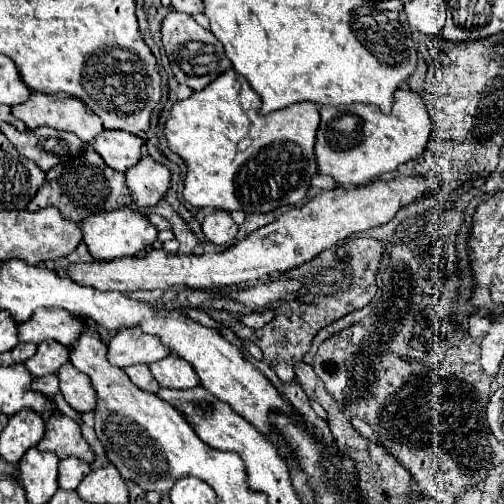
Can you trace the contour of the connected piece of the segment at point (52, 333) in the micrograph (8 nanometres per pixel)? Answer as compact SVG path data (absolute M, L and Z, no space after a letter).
M42 307L38 311L34 311L34 315L26 321L18 325L18 339L20 341L28 341L28 343L42 343L48 339L54 339L66 347L70 347L70 343L74 343L78 339L82 331L82 321L64 311L64 309L50 309L50 307Z

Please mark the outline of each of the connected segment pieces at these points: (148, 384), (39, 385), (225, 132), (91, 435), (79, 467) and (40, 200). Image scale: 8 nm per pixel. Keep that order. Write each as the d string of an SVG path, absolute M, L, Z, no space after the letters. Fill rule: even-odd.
M130 365L130 367L126 367L124 371L126 371L126 375L130 377L130 381L132 381L136 387L140 387L140 389L144 389L144 391L148 391L148 393L156 393L156 391L160 389L160 385L158 385L158 381L154 379L154 375L150 373L148 365Z
M56 375L34 377L34 379L32 379L32 391L42 393L44 397L52 399L52 397L54 397L54 393L58 391L58 377L56 377Z
M228 69L214 79L206 89L194 91L188 99L178 101L170 109L170 117L164 123L164 137L172 153L180 155L186 163L182 197L198 207L212 207L222 211L244 213L268 213L284 205L296 205L296 197L302 199L310 179L316 175L314 141L320 123L316 103L294 103L286 109L278 109L270 115L260 115L260 97L234 69ZM240 141L250 141L248 147L238 147Z
M90 411L90 413L80 413L80 421L82 421L82 435L86 437L86 441L90 443L90 447L92 447L92 451L98 455L98 457L104 457L104 447L102 447L102 443L100 443L100 439L96 437L96 433L94 433L94 413Z
M74 457L62 459L58 465L58 485L62 489L76 489L88 473L90 473L88 463Z
M86 143L80 155L76 155L74 159L70 157L66 163L60 163L58 167L52 167L52 171L46 171L42 187L36 191L34 199L26 205L26 209L38 211L44 207L56 207L64 219L78 223L88 215L122 209L126 205L130 205L130 193L126 189L124 175L120 171L112 171L92 149L92 145Z

